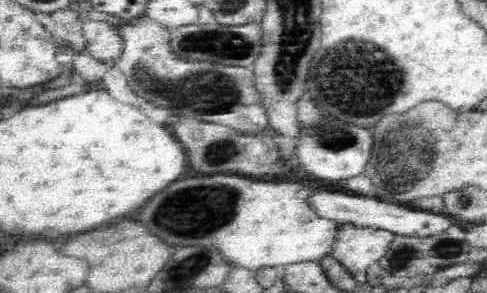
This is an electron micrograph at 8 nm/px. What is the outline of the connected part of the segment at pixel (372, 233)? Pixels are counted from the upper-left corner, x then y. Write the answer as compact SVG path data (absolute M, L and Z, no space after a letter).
M346 223L341 227L332 254L351 273L367 271L370 265L386 255L395 237L391 231Z

